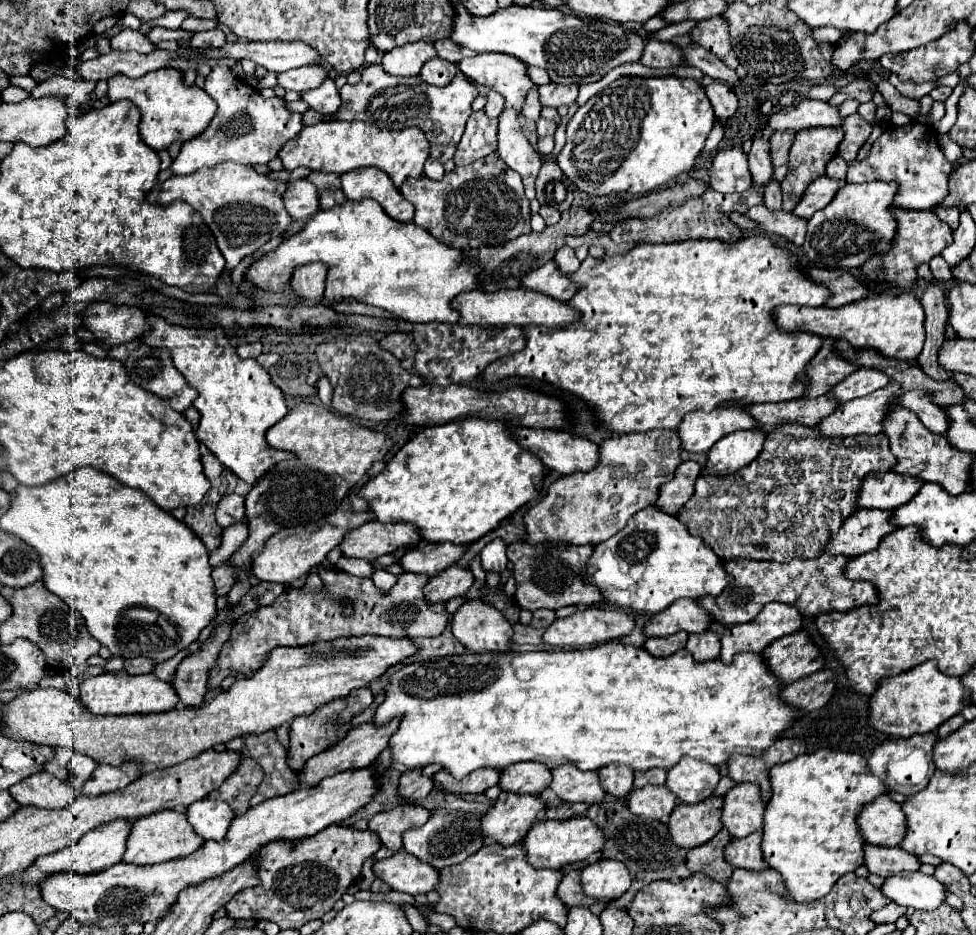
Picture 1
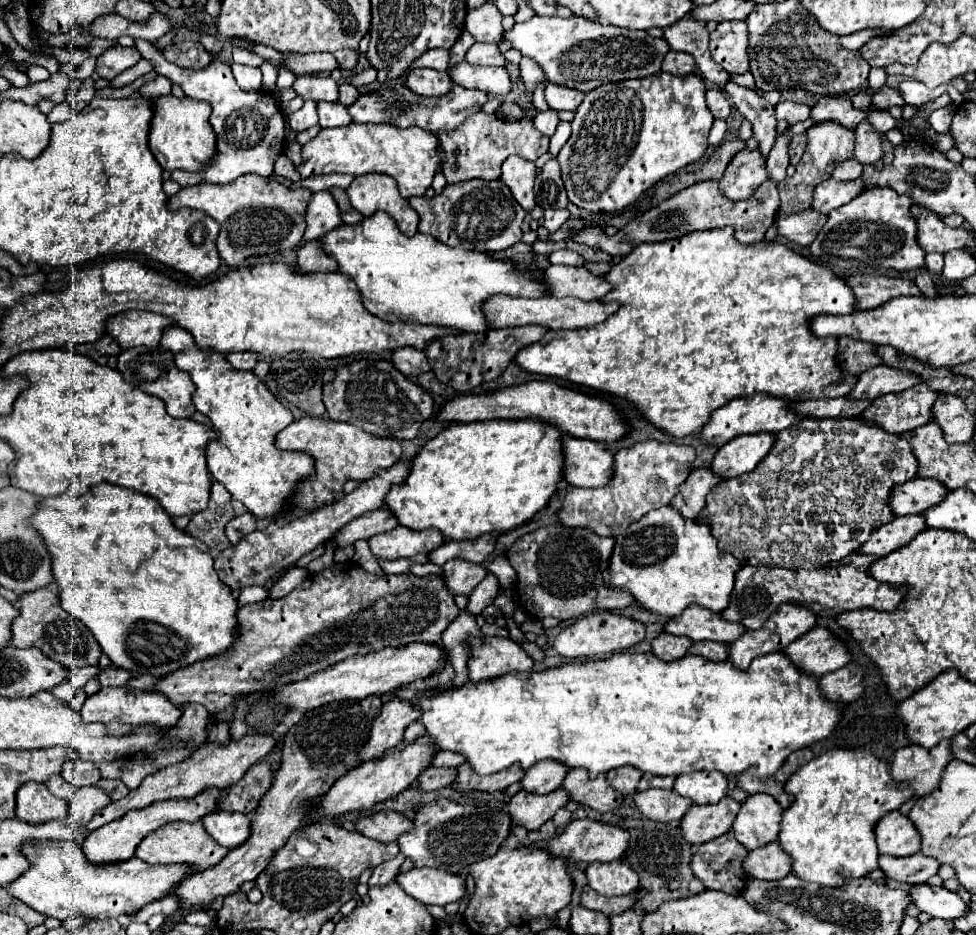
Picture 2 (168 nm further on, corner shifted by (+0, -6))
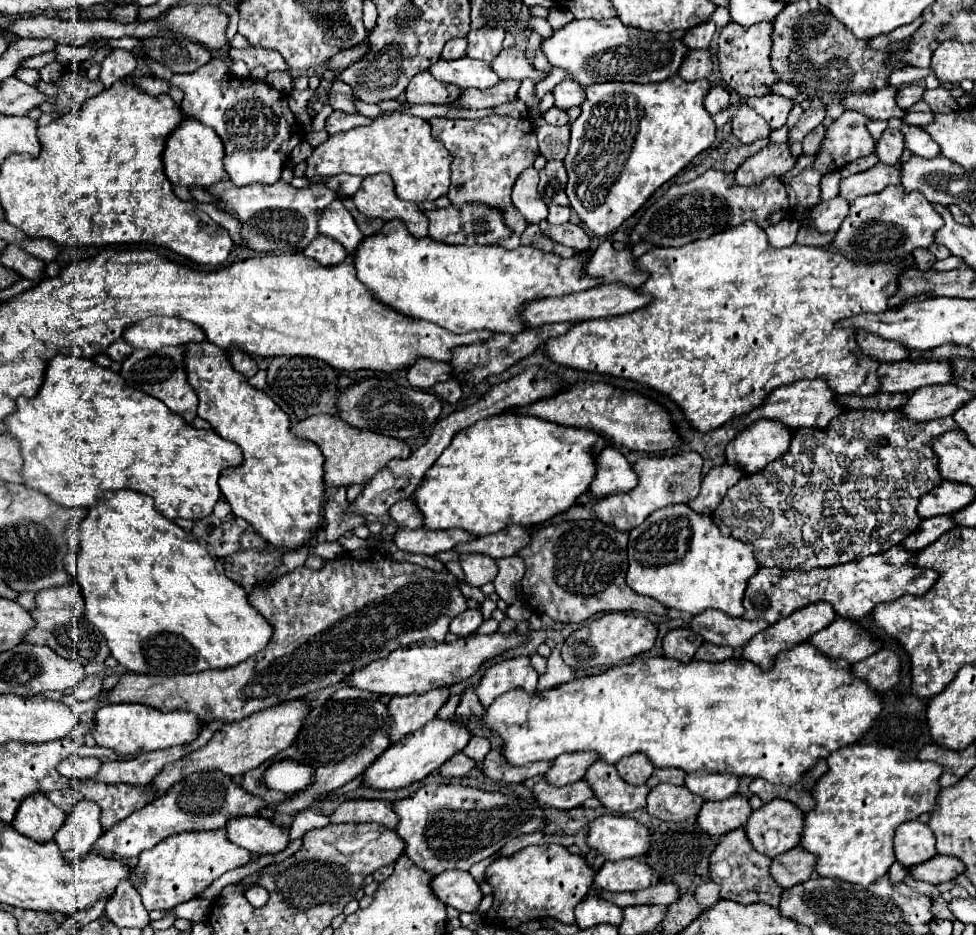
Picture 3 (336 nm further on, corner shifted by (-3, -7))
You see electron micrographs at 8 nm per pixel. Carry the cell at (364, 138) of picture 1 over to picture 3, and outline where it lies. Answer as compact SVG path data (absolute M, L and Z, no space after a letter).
M384 114L368 126L352 128L330 136L322 146L314 150L308 158L306 176L336 176L336 174L356 174L372 176L376 172L386 172L392 176L396 186L396 196L414 204L426 200L436 200L448 194L450 188L450 162L452 154L446 146L432 138L430 124L422 118L410 114Z

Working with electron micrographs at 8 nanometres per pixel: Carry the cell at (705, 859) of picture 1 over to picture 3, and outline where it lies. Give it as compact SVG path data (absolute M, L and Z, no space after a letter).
M736 828L720 838L718 848L710 856L710 878L720 884L720 894L724 900L732 900L738 904L752 904L752 902L764 902L778 908L780 894L784 892L770 876L770 862L772 858L760 854L750 844L744 828Z

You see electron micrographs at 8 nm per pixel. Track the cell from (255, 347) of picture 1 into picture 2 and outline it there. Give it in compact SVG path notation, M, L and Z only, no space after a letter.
M229 353L227 361L235 369L253 369L257 363L257 355L255 353Z

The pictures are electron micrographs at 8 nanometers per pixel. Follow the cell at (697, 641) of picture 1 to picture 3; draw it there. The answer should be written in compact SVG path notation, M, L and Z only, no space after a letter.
M704 642L700 646L700 650L694 654L694 660L708 660L708 662L722 662L722 660L728 660L732 658L734 650L728 648L728 646L716 646L716 644L710 644L710 642Z

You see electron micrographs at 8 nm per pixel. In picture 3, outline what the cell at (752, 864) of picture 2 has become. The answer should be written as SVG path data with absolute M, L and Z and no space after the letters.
M798 846L786 854L776 856L772 860L770 870L772 870L772 878L782 888L792 888L814 876L814 870L812 870L814 864L816 864L816 856Z

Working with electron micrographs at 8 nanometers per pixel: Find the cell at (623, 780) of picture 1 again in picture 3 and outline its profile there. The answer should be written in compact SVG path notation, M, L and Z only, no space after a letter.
M634 754L634 756L626 756L626 758L618 760L618 762L616 762L616 770L618 770L618 774L620 774L626 782L638 786L638 784L646 784L646 780L648 780L648 778L652 776L652 772L654 772L654 766L652 766L652 762L648 762L648 758L644 758L642 754Z

